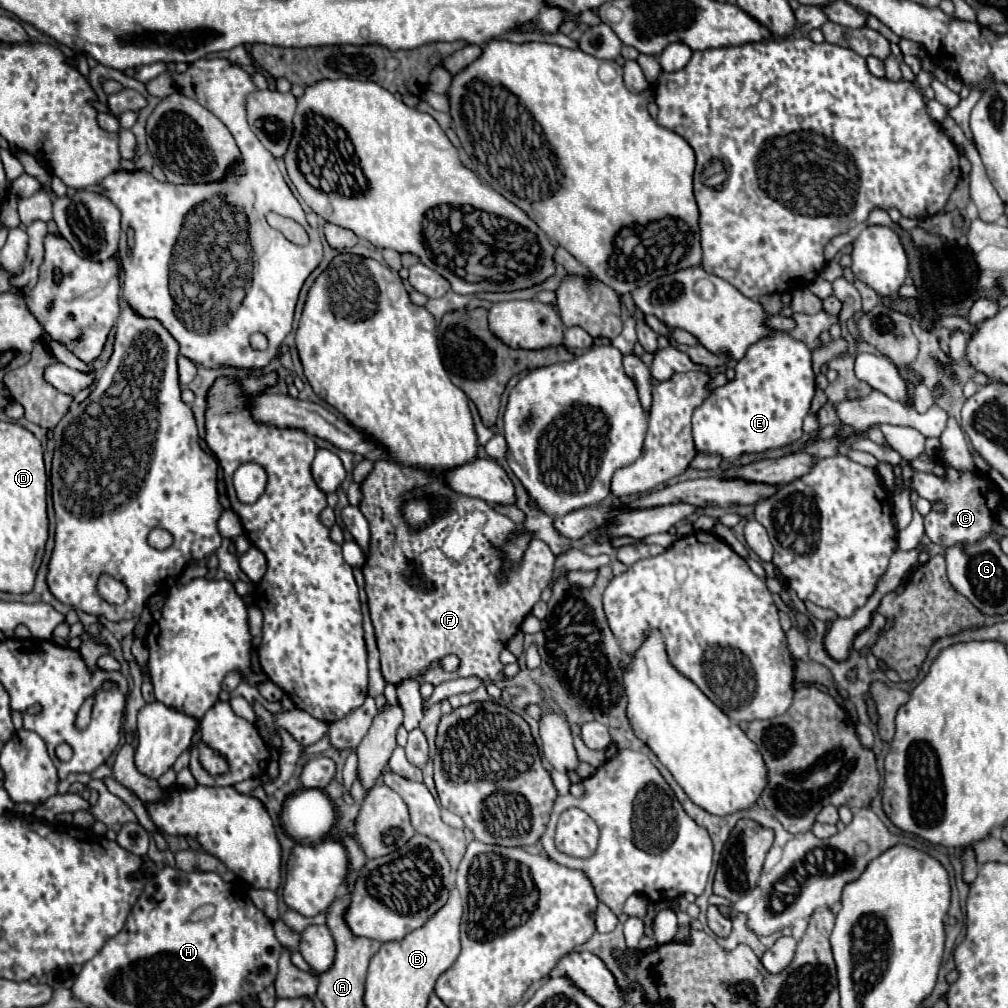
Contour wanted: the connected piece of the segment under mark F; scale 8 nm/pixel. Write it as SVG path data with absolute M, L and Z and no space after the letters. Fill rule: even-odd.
M375 461L373 471L361 483L361 493L363 493L363 499L359 503L359 509L365 515L365 519L369 521L369 531L371 531L369 553L367 553L367 559L365 559L365 565L361 571L365 577L367 605L369 605L369 615L371 615L371 623L375 629L375 641L377 641L377 649L379 649L383 679L395 687L407 679L417 679L421 685L423 683L439 685L443 681L461 679L461 677L477 677L483 683L495 683L495 681L509 679L503 673L503 663L499 659L499 653L505 649L509 639L519 631L523 619L531 613L533 605L539 601L543 587L547 587L551 573L553 573L553 563L555 563L555 555L551 553L551 549L541 539L533 539L519 569L509 573L507 581L501 581L499 579L499 567L501 567L499 549L501 549L503 541L517 529L517 525L513 521L509 521L507 517L495 513L485 501L475 499L475 497L457 495L457 493L449 491L447 487L443 487L441 483L427 479L423 473L399 467L393 461ZM417 493L433 493L435 497L447 497L447 503L435 501L435 509L439 511L437 519L429 527L425 527L417 533L411 533L409 527L405 525L405 521L401 519L399 503L405 497L417 495ZM477 509L487 515L485 531L481 531L481 537L479 537L481 547L475 543L461 559L461 565L453 567L449 563L449 559L443 555L441 545L447 539L453 525L457 523L457 519L461 517L459 513L477 511ZM449 653L455 653L461 659L461 667L455 673L445 673L443 669L431 667L431 663L435 663L437 659L441 659Z

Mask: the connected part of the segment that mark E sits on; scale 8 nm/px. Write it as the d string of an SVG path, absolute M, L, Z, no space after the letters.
M775 331L769 339L763 339L763 341L759 341L759 343L755 343L755 345L749 347L749 351L745 353L745 357L743 357L743 359L737 363L737 367L735 367L735 381L729 381L725 387L713 389L711 397L709 397L701 407L695 409L695 413L693 413L693 439L695 439L697 451L699 451L699 453L705 453L705 451L707 451L707 453L719 453L725 461L733 461L733 459L741 457L743 453L759 453L759 451L767 451L767 449L775 449L775 447L789 445L789 443L797 441L797 439L803 435L801 423L803 423L803 417L805 417L807 411L809 411L809 405L811 405L811 401L813 401L813 395L815 395L815 375L813 375L813 369L811 369L811 351L807 349L805 343L791 339L791 337L789 337L787 333L783 333L783 331Z

